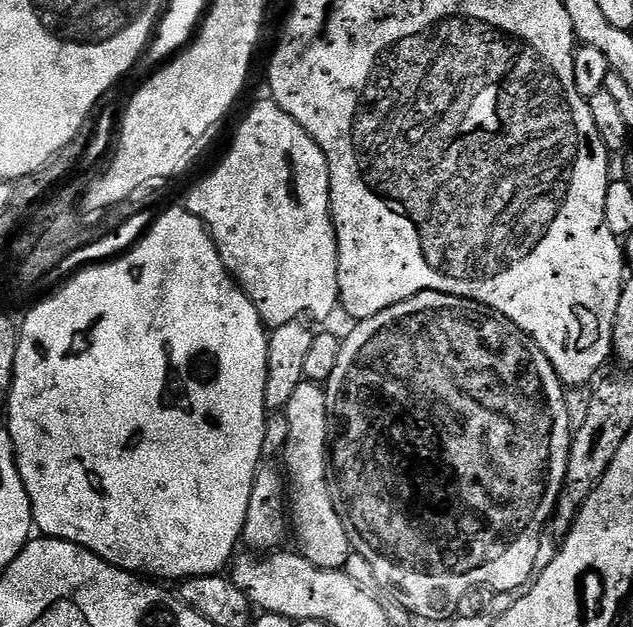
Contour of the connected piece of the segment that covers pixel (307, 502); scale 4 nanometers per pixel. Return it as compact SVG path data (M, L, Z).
M316 382L300 384L290 398L286 415L290 422L290 438L286 438L282 453L282 468L286 473L290 501L290 528L294 533L294 540L296 536L300 543L299 555L319 568L343 569L353 551L346 526L342 526L342 518L338 518L338 510L334 510L334 502L328 493L330 437L324 388Z

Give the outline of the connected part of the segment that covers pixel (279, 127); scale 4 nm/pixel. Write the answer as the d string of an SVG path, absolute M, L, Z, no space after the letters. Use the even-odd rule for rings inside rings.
M265 98L261 104L256 104L249 110L248 117L241 122L240 129L237 130L236 137L232 140L232 149L225 154L224 161L189 194L186 207L189 212L195 214L203 222L208 233L212 236L212 240L216 243L216 249L222 262L228 268L228 275L248 295L250 302L254 302L260 320L269 329L286 326L286 322L300 320L304 318L304 315L317 316L318 319L324 320L332 311L337 311L340 303L340 291L338 290L340 255L336 241L336 225L332 222L330 170L326 162L326 154L322 154L322 150L314 142L314 138L310 138L310 134L306 134L306 130L302 130L302 126L298 126L298 122L294 122L294 118L290 118L290 114L286 114L286 110L279 108L275 100Z

